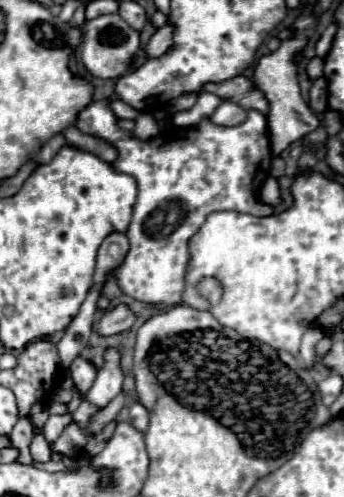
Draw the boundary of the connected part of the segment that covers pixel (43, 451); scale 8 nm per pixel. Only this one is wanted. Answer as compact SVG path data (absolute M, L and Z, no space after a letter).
M34 435L30 443L30 455L34 463L46 463L50 461L50 447L44 439L44 435Z

